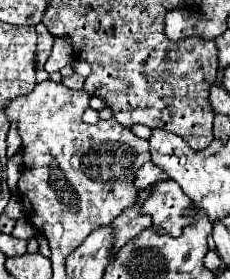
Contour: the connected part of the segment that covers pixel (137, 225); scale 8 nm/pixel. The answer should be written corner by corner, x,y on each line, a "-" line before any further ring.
155,184
148,186
142,191
138,191
136,203
132,207
128,207
128,211
122,211
122,215
118,215
114,219
114,229
116,229
116,241
114,241
114,249
112,253
116,253
124,243
128,243
132,237
136,237
144,227
150,227
150,219
148,215
140,215
140,195
142,199
146,199
146,195
150,195

